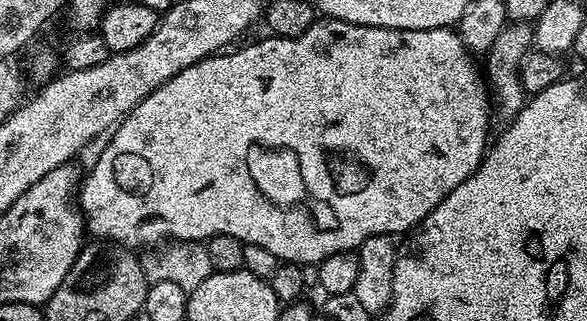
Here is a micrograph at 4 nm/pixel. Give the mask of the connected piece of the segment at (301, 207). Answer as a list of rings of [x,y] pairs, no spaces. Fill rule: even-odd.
[[[317,19],[311,27],[302,35],[297,37],[278,37],[275,35],[264,35],[261,41],[256,41],[253,45],[241,44],[241,49],[233,48],[231,51],[221,52],[219,55],[213,55],[202,59],[198,63],[194,63],[190,67],[186,67],[178,75],[174,75],[162,87],[158,87],[146,99],[142,99],[142,103],[138,103],[132,110],[128,112],[127,117],[115,126],[114,132],[107,138],[108,146],[100,153],[100,158],[92,165],[89,173],[83,174],[80,188],[78,190],[78,204],[81,214],[86,222],[86,229],[89,234],[92,233],[93,238],[99,239],[104,243],[115,243],[123,245],[124,248],[133,251],[141,251],[147,245],[163,246],[168,242],[186,242],[194,241],[207,243],[211,237],[218,235],[230,235],[234,239],[243,241],[245,245],[257,245],[258,247],[266,247],[266,251],[270,251],[270,255],[274,255],[277,262],[291,263],[293,265],[302,266],[304,264],[316,264],[325,261],[330,255],[335,253],[347,253],[349,251],[359,250],[363,241],[371,237],[383,237],[385,235],[407,234],[416,228],[422,219],[426,219],[426,215],[430,215],[430,211],[434,211],[434,207],[438,207],[438,203],[442,203],[442,199],[446,199],[446,195],[450,195],[450,191],[454,191],[454,187],[458,187],[458,183],[462,183],[484,159],[484,154],[490,145],[490,136],[488,137],[488,116],[493,116],[493,102],[490,100],[489,87],[485,78],[482,76],[481,66],[475,65],[473,54],[468,52],[467,47],[462,43],[459,32],[455,28],[446,29],[427,29],[426,31],[410,31],[409,29],[387,29],[386,27],[370,27],[369,25],[355,25],[354,23],[346,23],[345,21],[334,21],[331,19]]]

